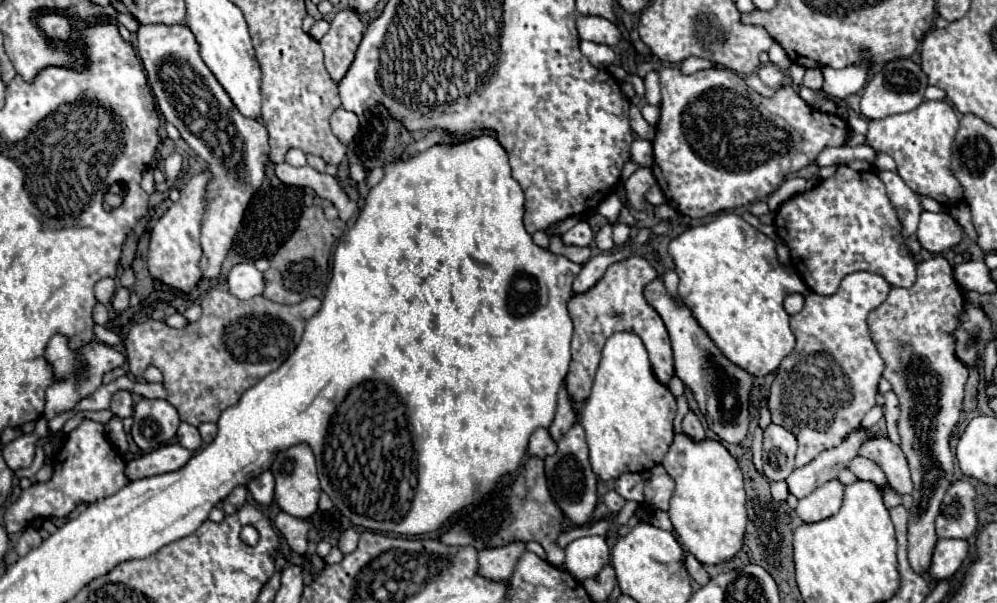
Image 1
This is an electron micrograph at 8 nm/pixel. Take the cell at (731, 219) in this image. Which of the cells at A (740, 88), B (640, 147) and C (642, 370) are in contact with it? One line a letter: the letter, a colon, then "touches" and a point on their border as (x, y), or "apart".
A: touches (721, 212)
B: apart
C: apart

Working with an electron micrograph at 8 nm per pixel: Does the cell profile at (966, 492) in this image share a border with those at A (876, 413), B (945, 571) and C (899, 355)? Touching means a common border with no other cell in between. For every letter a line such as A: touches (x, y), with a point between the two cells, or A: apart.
A: apart
B: touches (953, 538)
C: touches (939, 510)

